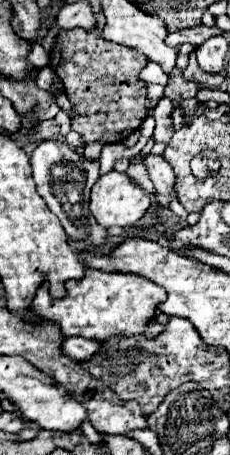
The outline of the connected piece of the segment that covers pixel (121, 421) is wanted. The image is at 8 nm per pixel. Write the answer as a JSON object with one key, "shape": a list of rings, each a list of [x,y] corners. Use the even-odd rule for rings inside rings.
{"shape":[[[105,401],[105,403],[87,403],[87,419],[99,433],[125,435],[133,429],[145,429],[147,419],[133,401]]]}

